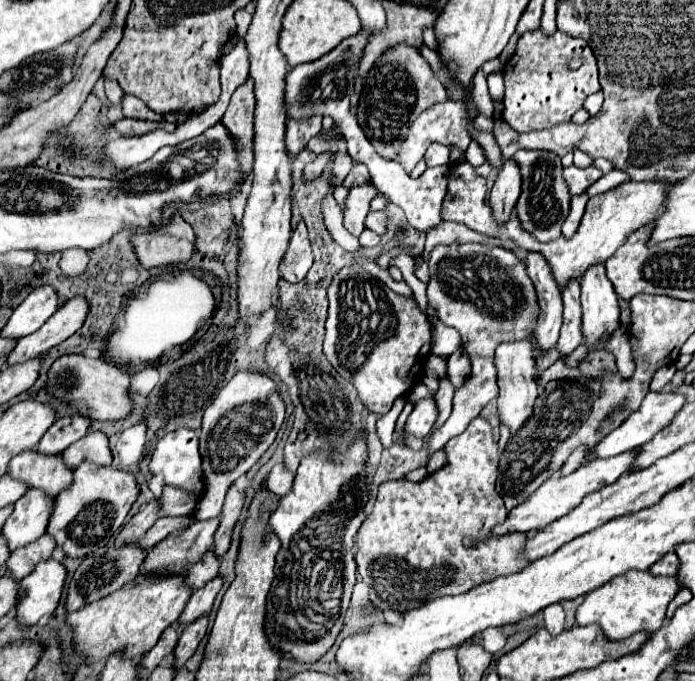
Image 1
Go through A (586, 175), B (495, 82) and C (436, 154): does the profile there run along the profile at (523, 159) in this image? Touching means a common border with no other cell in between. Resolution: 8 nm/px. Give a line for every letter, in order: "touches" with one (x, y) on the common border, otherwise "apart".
A: touches (565, 182)
B: apart
C: apart

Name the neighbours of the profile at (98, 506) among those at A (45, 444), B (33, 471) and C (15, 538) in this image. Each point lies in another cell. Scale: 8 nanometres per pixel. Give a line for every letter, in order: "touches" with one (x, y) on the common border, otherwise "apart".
A: apart
B: touches (68, 485)
C: touches (51, 513)

